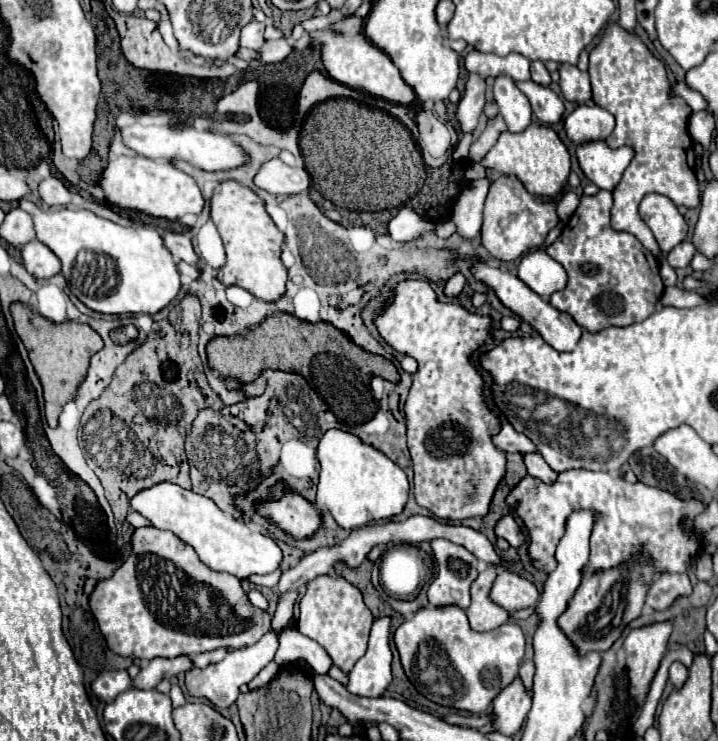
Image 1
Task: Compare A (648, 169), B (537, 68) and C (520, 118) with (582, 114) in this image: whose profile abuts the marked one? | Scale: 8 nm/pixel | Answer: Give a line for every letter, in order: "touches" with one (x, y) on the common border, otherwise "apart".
A: touches (611, 114)
B: apart
C: apart

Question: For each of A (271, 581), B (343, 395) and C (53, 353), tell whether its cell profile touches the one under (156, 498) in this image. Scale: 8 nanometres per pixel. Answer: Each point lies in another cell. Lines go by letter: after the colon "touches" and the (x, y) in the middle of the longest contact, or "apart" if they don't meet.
A: touches (263, 574)
B: apart
C: apart

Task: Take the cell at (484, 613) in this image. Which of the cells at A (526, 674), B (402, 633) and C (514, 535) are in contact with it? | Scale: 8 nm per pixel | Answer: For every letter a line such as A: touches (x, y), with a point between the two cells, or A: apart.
A: apart
B: touches (482, 631)
C: apart

